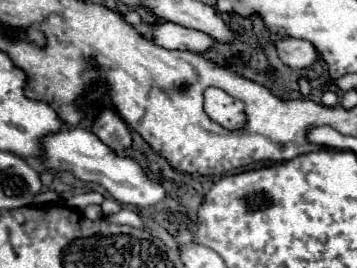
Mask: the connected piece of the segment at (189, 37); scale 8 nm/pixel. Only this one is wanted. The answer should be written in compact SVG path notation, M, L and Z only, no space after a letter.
M150 23L150 29L144 35L148 41L166 47L166 49L186 49L194 53L202 53L212 47L214 39L202 31L188 29L176 23Z

